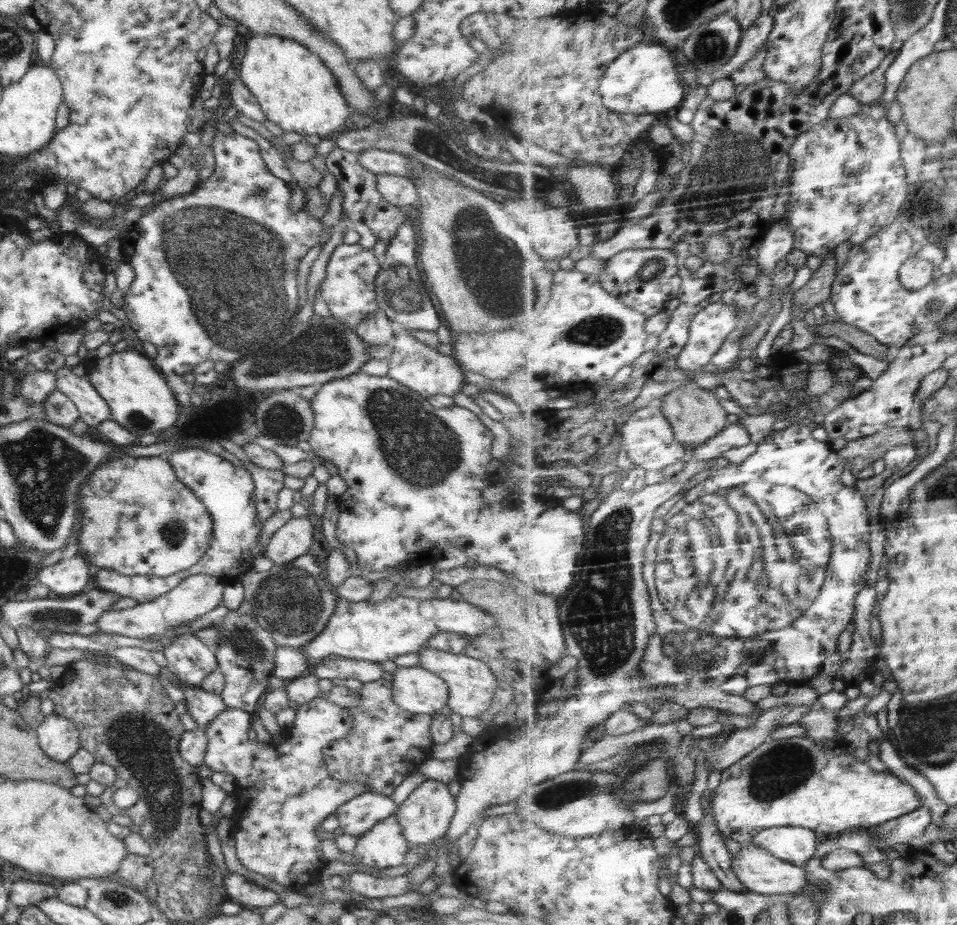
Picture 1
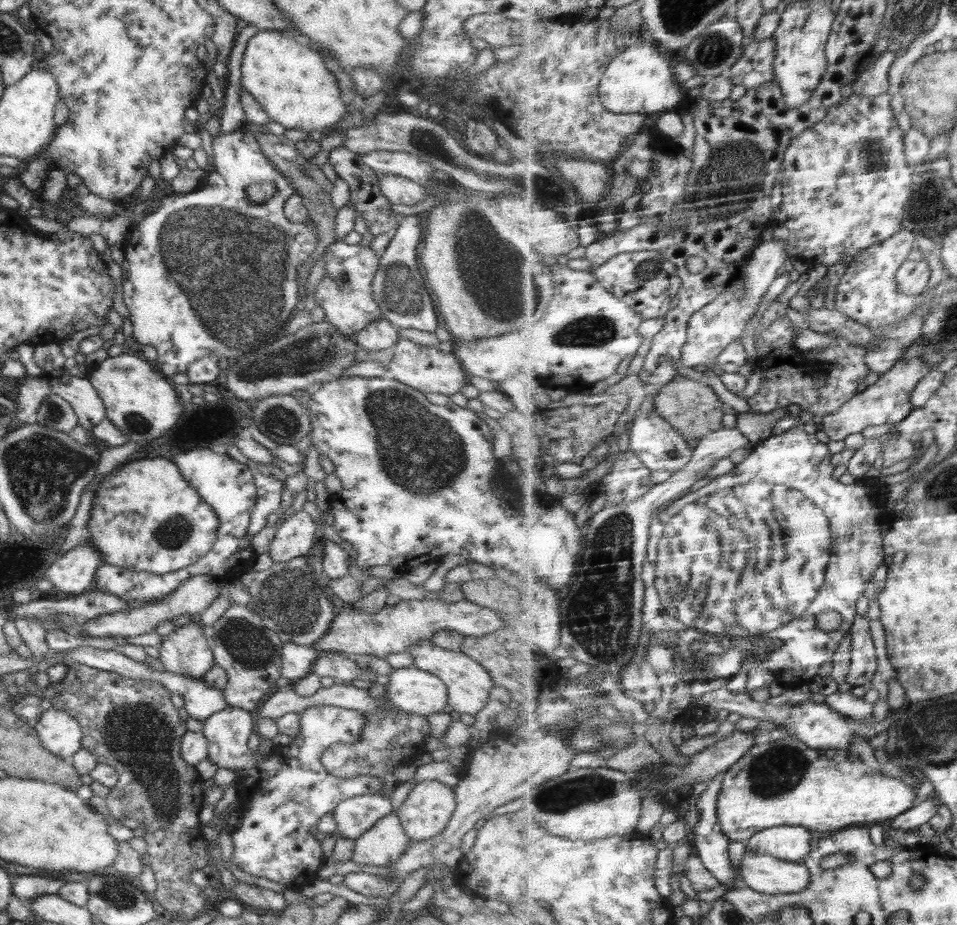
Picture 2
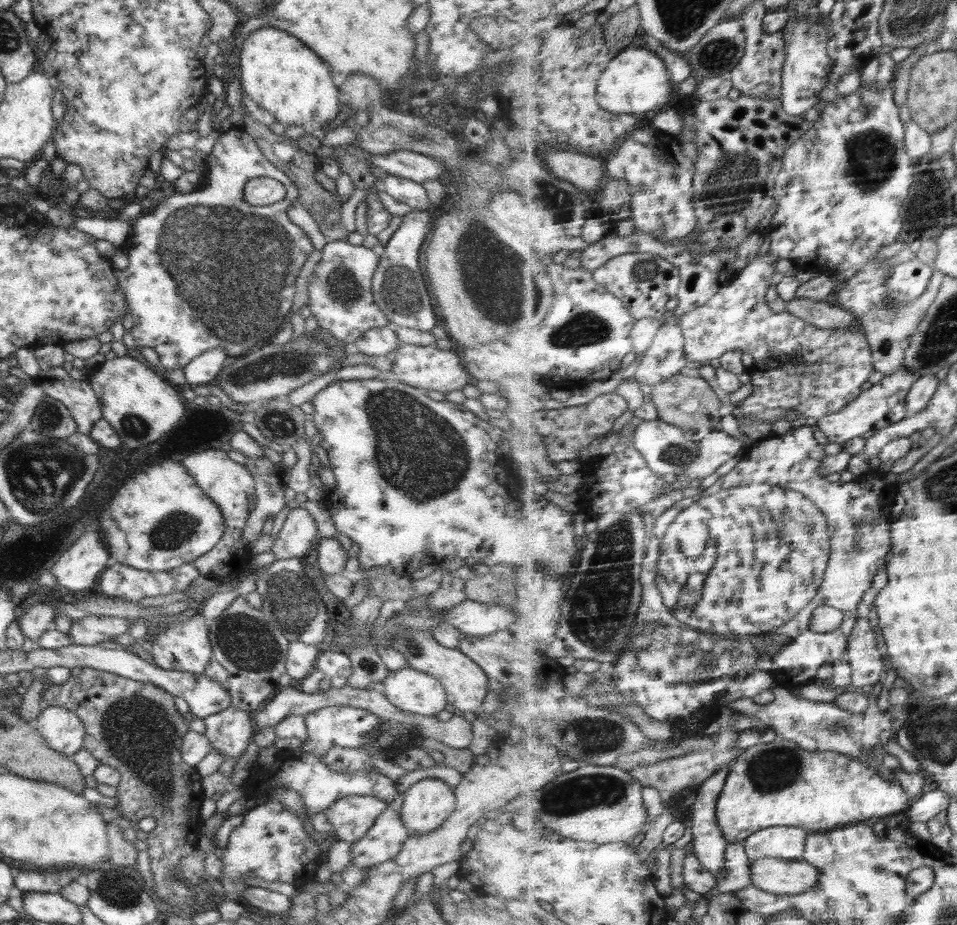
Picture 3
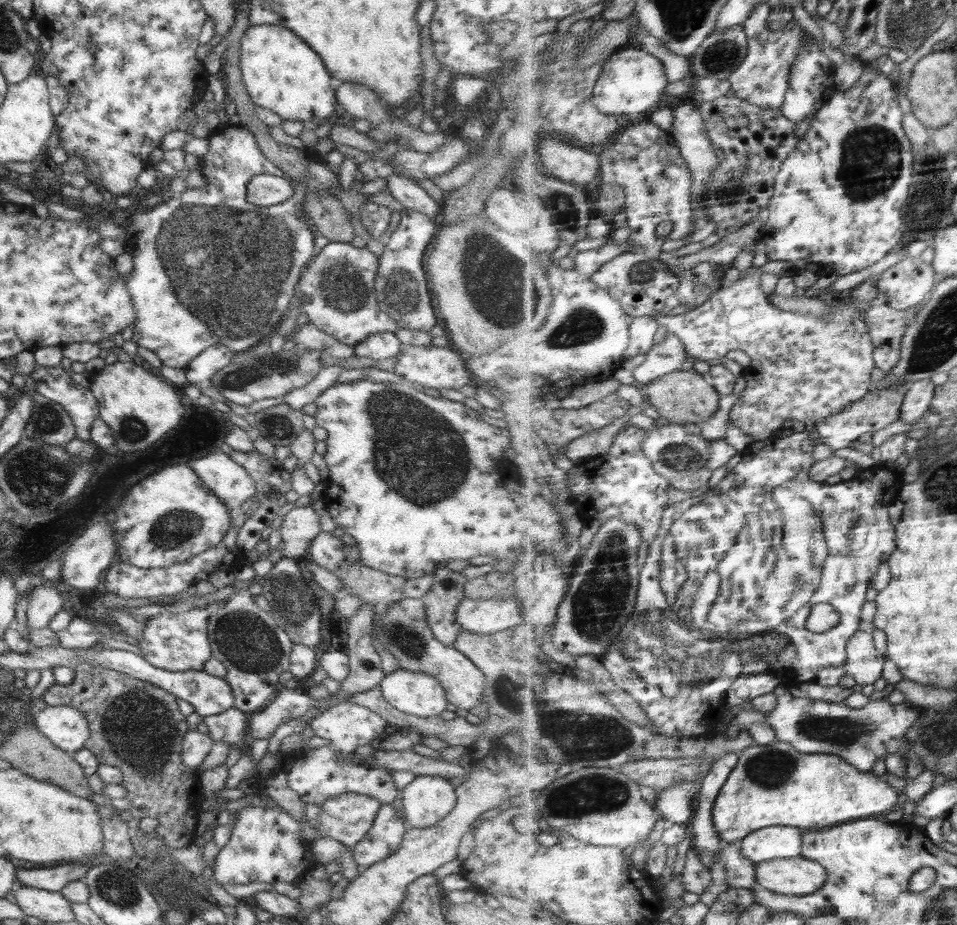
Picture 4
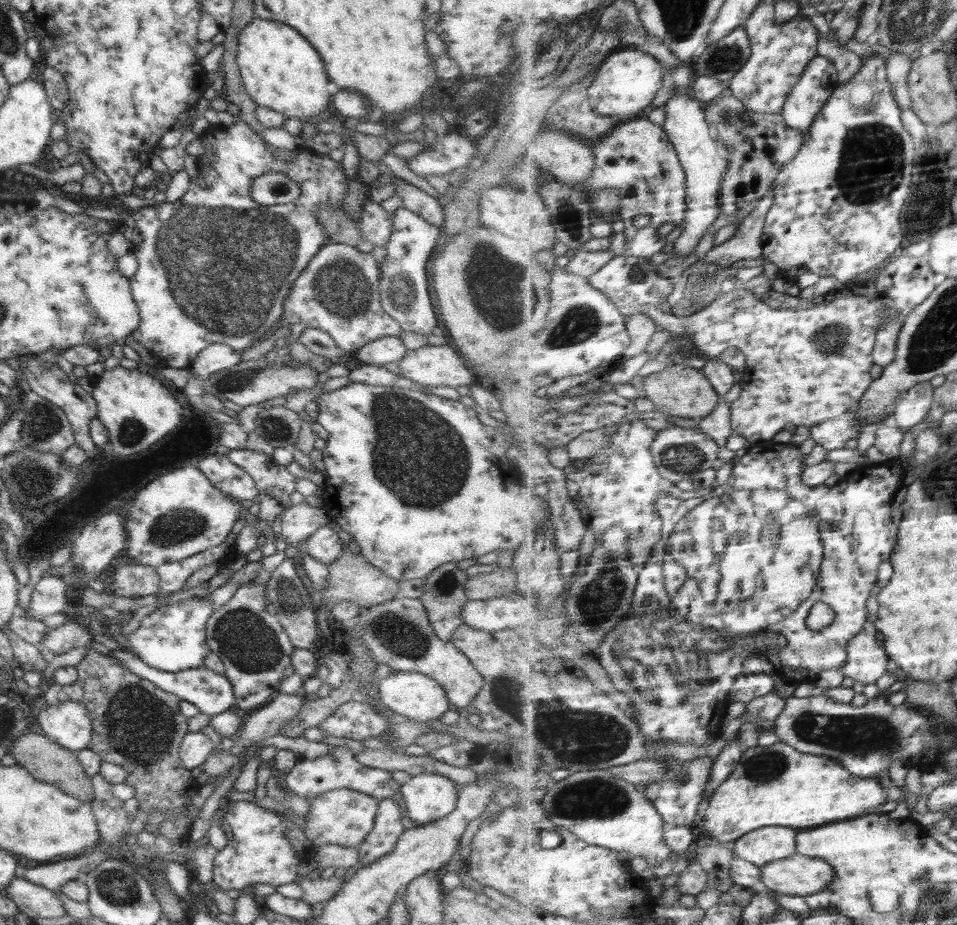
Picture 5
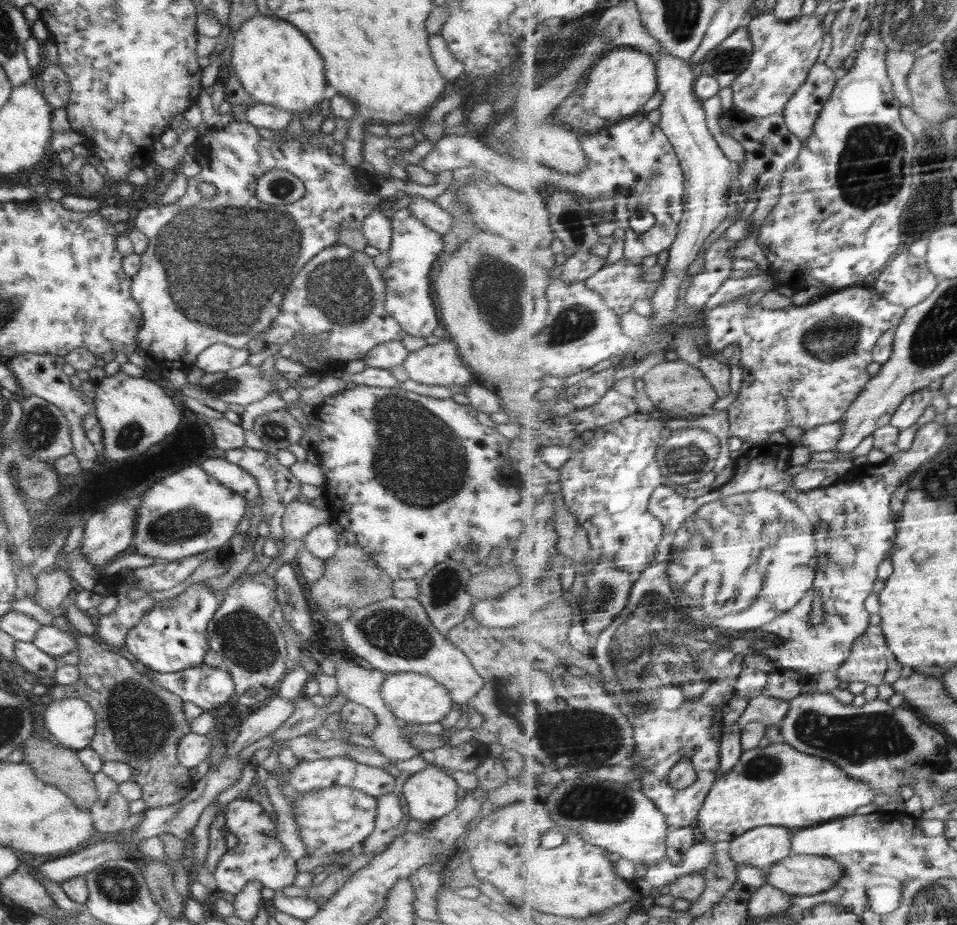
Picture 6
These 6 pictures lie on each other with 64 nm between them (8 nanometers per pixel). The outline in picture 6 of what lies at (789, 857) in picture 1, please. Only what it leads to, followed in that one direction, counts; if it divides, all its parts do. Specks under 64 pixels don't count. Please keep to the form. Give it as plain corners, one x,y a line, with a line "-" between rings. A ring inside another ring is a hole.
762,826
733,840
730,854
739,864
769,870
793,854
794,830
784,826

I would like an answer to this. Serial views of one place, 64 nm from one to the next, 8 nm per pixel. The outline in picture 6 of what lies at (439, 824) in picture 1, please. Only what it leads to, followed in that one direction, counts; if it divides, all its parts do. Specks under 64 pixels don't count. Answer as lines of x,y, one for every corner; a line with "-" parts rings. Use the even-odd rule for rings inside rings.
430,765
408,776
400,788
410,818
435,821
454,810
458,787
449,770

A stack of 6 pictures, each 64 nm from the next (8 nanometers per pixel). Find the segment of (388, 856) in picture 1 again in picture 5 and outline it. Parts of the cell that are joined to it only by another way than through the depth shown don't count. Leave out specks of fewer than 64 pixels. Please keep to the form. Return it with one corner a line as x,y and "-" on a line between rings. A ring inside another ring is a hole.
392,797
379,801
372,830
356,846
359,860
368,864
394,849
404,831
404,816
404,809

